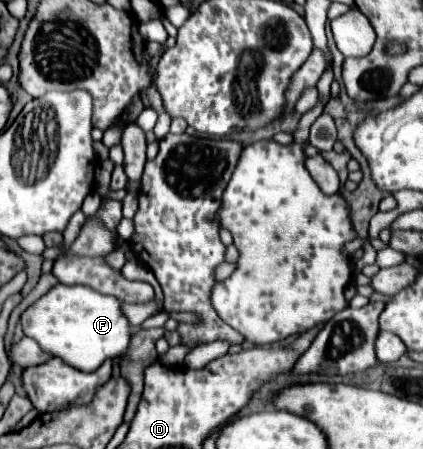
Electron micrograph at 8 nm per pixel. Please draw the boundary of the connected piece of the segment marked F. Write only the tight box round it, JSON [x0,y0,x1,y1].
[20,284,132,372]

